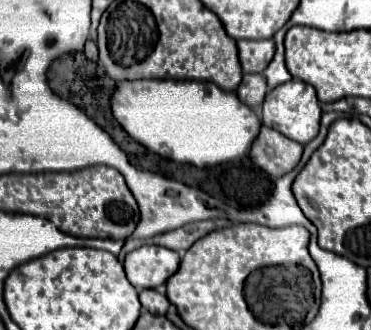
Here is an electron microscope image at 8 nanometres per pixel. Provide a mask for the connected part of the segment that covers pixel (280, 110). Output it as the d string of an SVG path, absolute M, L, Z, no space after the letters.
M291 79L283 85L277 85L275 89L271 89L265 97L263 103L263 123L267 127L277 129L279 133L283 133L285 137L305 145L309 143L317 131L319 131L319 119L321 119L321 107L319 107L319 99L317 93L311 85L299 81L299 79Z

